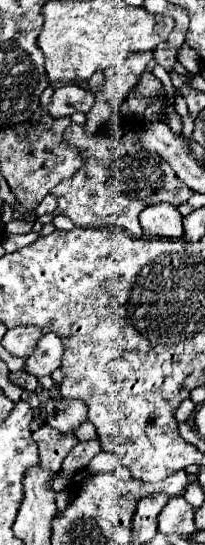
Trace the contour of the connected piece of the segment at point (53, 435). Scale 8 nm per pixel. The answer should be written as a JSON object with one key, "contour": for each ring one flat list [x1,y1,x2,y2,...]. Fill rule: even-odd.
{"contour":[[48,424,34,432,34,440,40,450,40,466,50,472,58,472,66,454,78,444,76,436,62,436,62,432,54,432]]}

